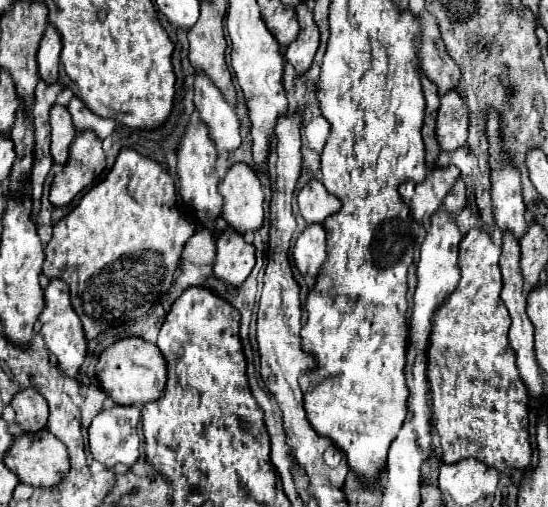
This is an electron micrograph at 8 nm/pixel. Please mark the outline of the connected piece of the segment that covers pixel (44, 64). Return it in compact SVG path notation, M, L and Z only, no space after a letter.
M52 25L46 27L46 33L42 37L40 49L38 49L38 71L40 71L40 79L46 85L54 85L58 81L58 69L60 69L60 37L54 31Z

